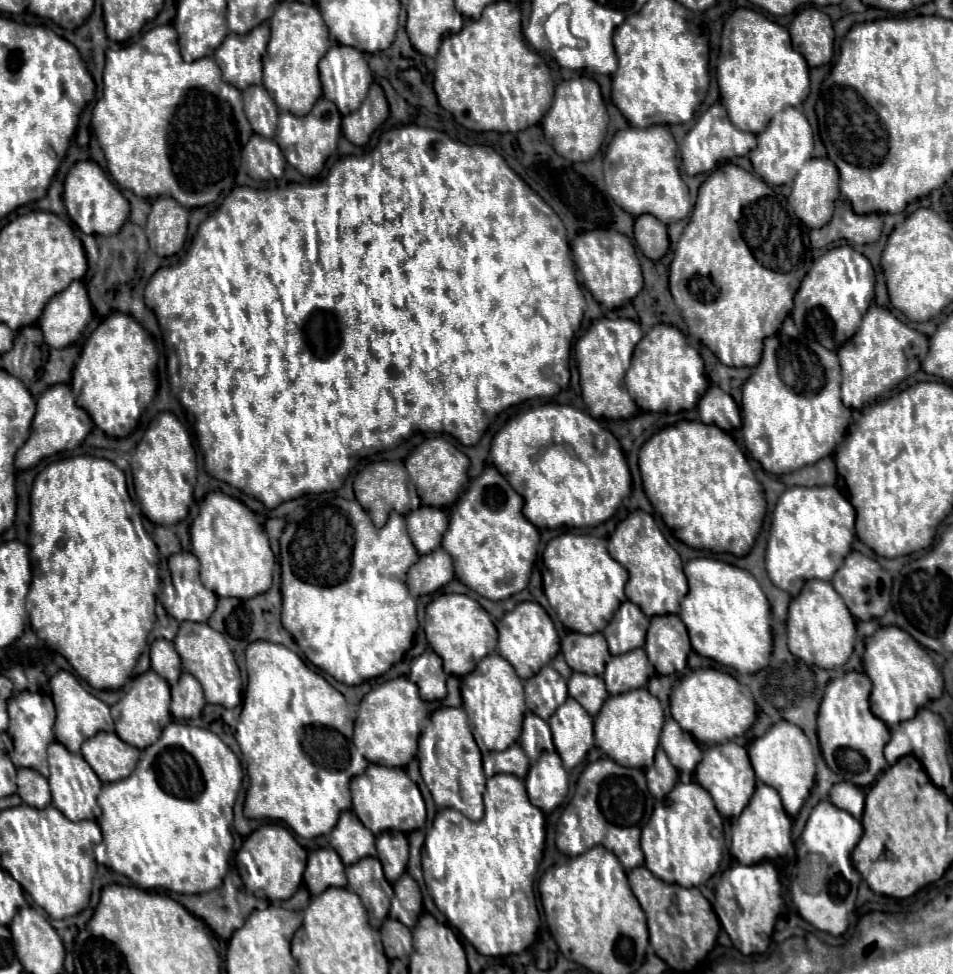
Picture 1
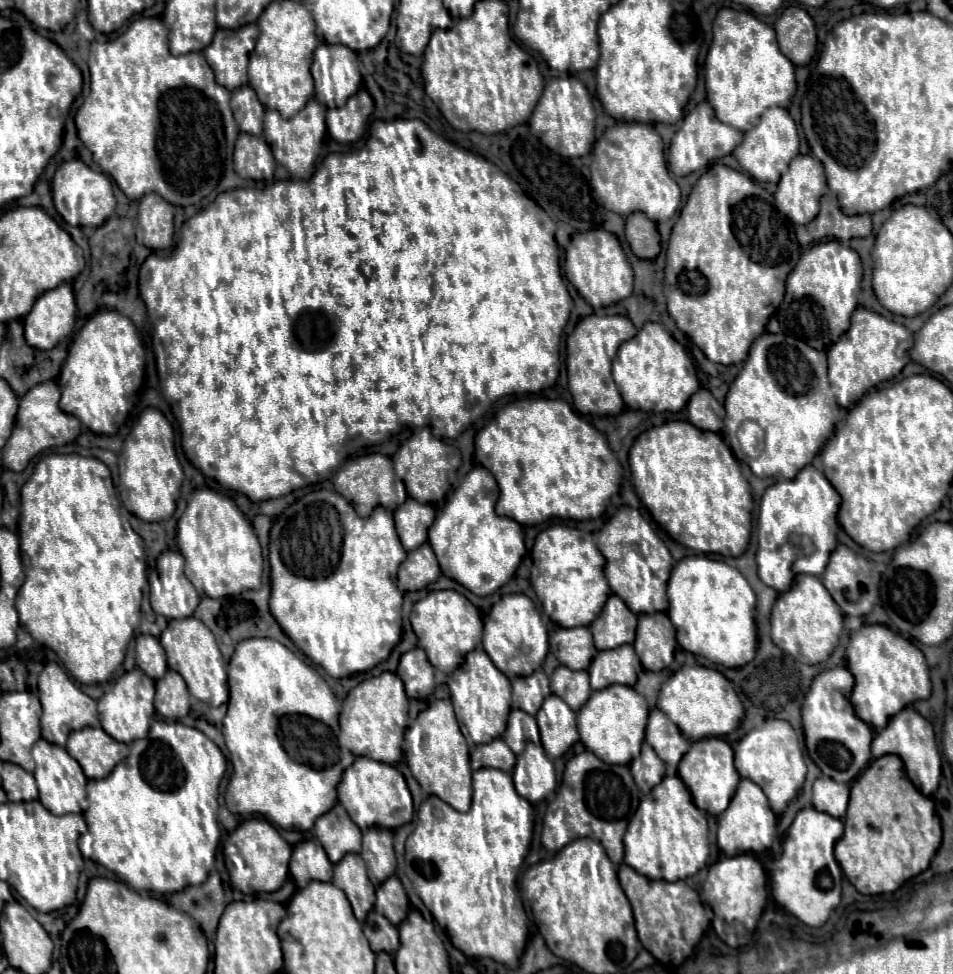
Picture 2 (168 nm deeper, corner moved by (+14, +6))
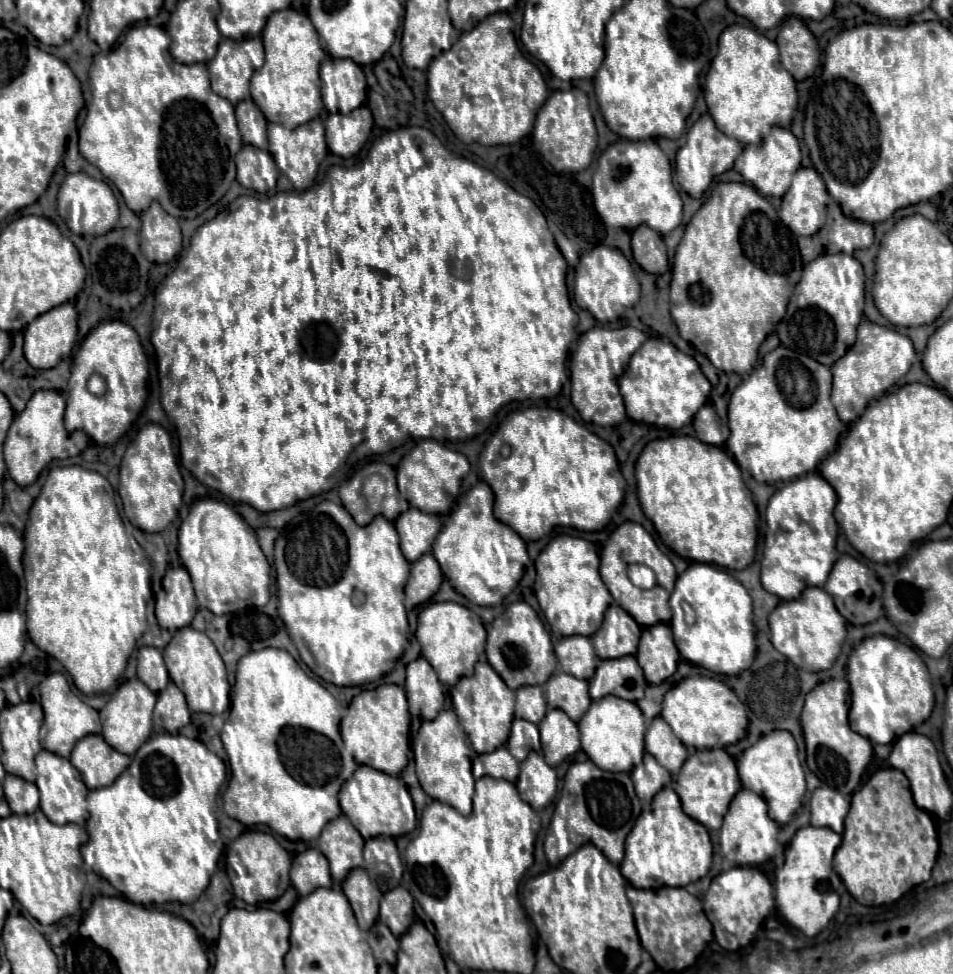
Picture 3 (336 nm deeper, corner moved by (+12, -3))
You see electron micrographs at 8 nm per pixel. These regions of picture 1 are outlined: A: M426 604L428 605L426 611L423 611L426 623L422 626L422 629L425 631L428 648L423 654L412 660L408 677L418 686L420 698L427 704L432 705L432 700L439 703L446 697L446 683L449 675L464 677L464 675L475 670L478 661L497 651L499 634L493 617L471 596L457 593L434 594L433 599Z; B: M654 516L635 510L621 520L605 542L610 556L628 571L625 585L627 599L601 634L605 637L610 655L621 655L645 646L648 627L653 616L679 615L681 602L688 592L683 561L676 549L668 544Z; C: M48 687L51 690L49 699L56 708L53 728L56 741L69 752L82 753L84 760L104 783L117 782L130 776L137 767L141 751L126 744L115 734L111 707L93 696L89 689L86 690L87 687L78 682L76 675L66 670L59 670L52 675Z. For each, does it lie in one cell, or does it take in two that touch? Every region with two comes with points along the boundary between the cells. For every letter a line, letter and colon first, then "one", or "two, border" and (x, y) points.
A: two, border (428, 647), (441, 659), (442, 669), (448, 675)
B: two, border (626, 599), (635, 603), (650, 617)
C: two, border (114, 731), (99, 731), (87, 738), (81, 744), (81, 752)

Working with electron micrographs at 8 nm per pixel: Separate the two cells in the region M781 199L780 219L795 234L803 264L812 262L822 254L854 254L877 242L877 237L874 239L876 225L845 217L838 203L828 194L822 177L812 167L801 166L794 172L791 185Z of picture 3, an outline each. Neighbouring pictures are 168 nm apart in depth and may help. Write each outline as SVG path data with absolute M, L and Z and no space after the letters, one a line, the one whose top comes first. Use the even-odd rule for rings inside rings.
M799 167L794 172L791 185L783 197L781 197L782 207L780 208L780 219L782 224L795 234L795 236L813 236L819 232L820 228L827 221L827 206L831 195L828 194L827 187L823 179L814 168Z
M831 199L827 206L827 221L819 232L813 236L796 237L803 264L812 262L822 254L854 254L859 249L867 249L877 242L877 237L874 239L874 229L877 229L876 225L845 217L838 203Z

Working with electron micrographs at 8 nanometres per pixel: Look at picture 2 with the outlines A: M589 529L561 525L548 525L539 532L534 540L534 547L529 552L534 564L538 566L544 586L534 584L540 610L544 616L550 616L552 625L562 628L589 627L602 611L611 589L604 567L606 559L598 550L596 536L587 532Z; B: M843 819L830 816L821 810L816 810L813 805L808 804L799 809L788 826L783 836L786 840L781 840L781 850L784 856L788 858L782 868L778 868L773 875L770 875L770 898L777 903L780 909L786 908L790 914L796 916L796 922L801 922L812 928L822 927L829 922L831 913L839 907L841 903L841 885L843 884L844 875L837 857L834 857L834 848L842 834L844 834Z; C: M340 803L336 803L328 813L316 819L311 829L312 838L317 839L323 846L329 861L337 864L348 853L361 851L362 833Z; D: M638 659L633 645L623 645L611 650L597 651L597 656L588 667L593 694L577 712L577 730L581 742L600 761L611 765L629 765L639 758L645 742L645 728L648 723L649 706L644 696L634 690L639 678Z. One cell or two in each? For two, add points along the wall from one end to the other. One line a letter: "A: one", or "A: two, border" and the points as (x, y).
A: one
B: one
C: one
D: two, border (632, 687), (624, 684), (610, 684), (602, 689), (593, 691)

